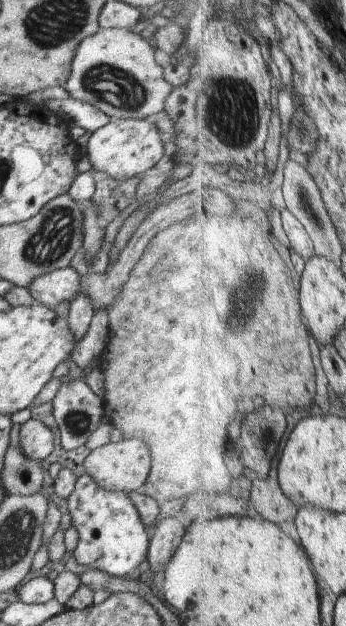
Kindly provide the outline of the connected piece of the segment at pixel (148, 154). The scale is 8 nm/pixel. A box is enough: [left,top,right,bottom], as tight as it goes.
[84,119,169,180]

